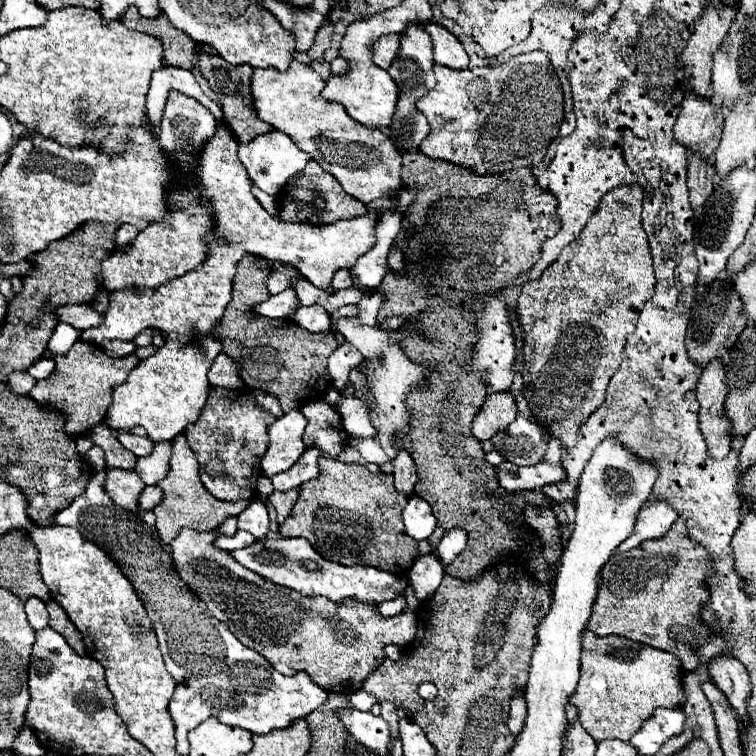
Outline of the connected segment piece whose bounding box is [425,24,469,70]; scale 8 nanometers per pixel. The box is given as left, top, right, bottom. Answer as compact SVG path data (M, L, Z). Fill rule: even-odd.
M425 24L425 30L431 34L437 64L443 64L455 70L469 68L469 56L455 34L451 34L447 28L439 24Z

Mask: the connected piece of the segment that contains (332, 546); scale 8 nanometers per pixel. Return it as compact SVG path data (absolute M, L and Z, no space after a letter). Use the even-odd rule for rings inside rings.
M321 456L319 476L301 484L301 496L291 516L281 524L281 536L307 538L311 546L331 562L345 566L367 564L397 576L407 576L407 570L417 556L417 542L407 536L403 528L401 512L405 504L407 496L393 488L391 474L371 474L365 466L343 464L335 458ZM363 546L373 546L373 556L371 552L361 550Z

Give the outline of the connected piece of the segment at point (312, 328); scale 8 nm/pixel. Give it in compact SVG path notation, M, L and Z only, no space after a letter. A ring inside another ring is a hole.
M301 306L293 318L301 328L309 332L327 332L331 326L331 318L321 306Z

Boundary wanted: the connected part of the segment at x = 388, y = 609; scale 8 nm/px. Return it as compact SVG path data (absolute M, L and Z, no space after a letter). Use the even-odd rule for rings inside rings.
M397 596L395 600L379 604L379 614L381 616L395 616L395 614L401 614L403 610L405 610L405 596Z

